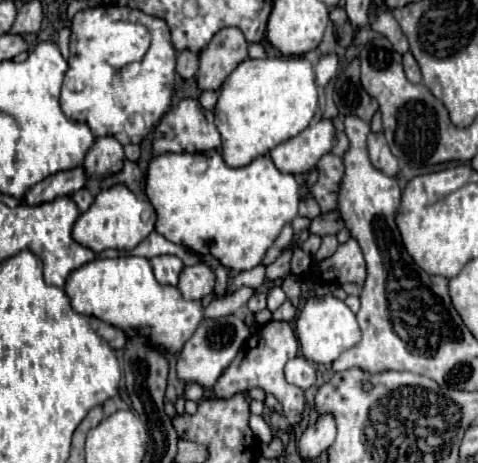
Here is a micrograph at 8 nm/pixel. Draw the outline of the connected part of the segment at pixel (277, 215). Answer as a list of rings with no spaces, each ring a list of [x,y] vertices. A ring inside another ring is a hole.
[[[201,152],[201,154],[159,154],[149,162],[145,194],[157,212],[155,230],[169,242],[181,244],[195,254],[211,254],[225,268],[235,272],[251,270],[261,264],[265,252],[277,240],[281,228],[297,216],[299,206],[299,184],[291,174],[281,174],[269,156],[259,156],[243,168],[229,168],[221,154]],[[207,162],[207,170],[199,172],[195,164]]]

